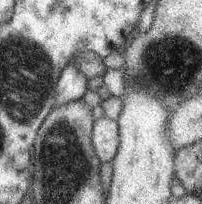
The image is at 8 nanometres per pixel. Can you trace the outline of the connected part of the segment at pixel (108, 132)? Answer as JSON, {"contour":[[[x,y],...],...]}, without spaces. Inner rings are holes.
{"contour":[[[101,117],[94,128],[94,143],[98,155],[103,162],[111,162],[117,158],[121,148],[121,125],[111,117]]]}

